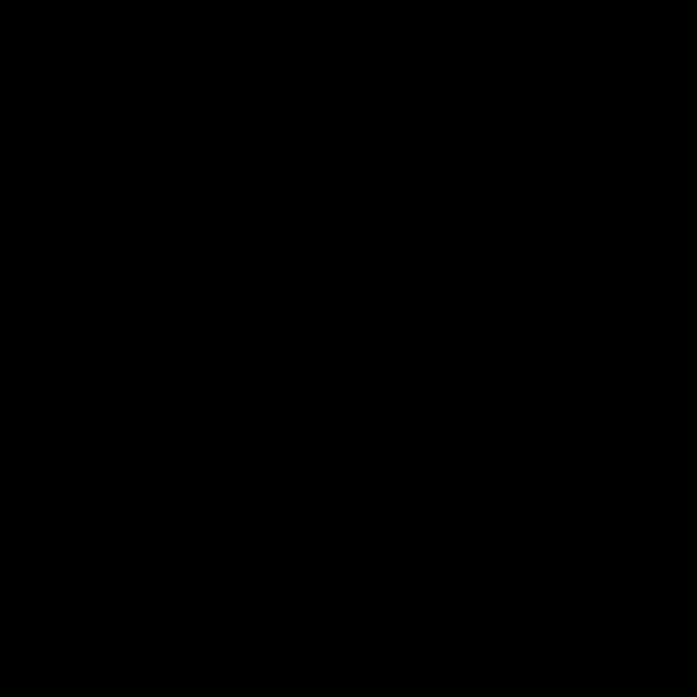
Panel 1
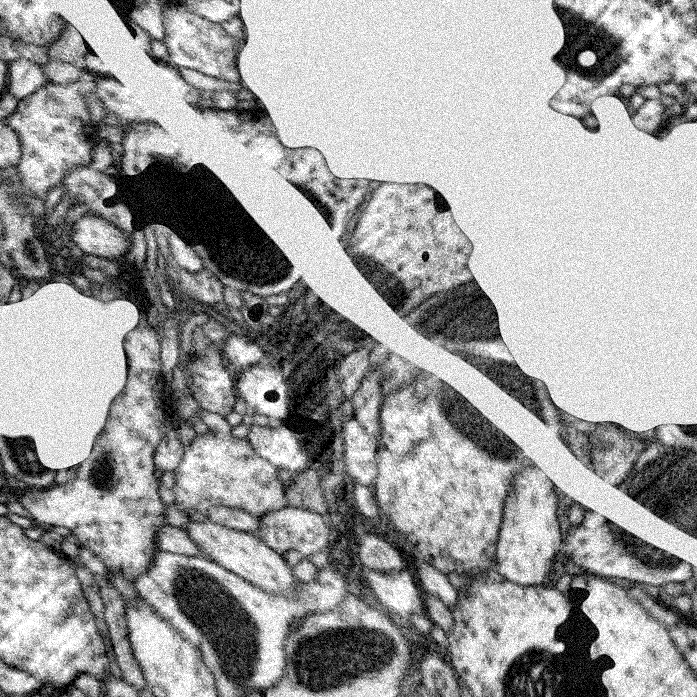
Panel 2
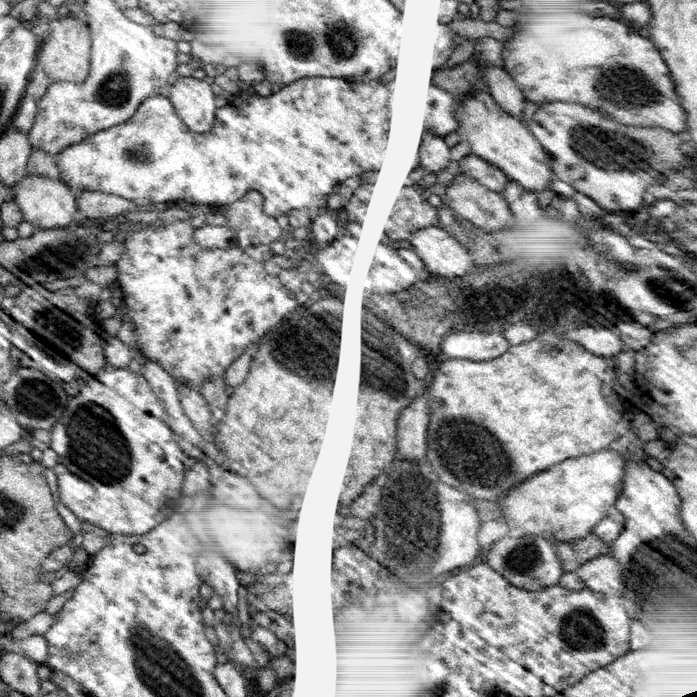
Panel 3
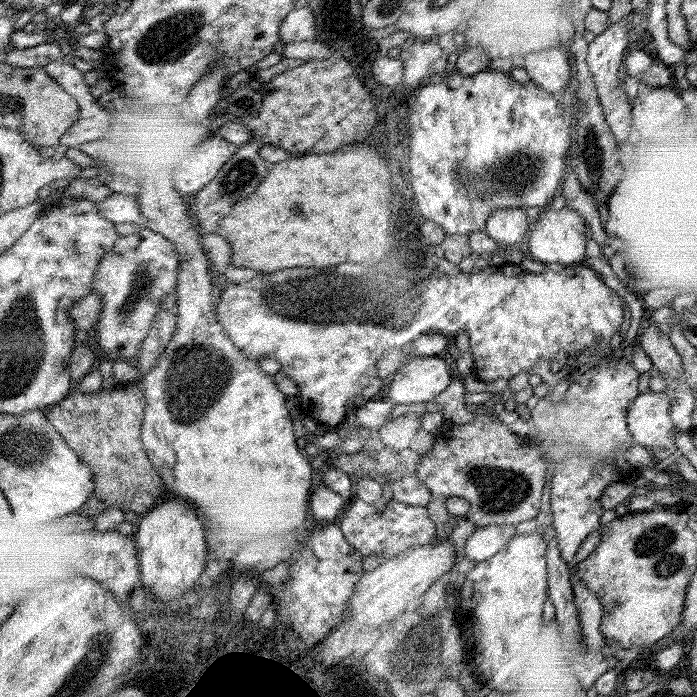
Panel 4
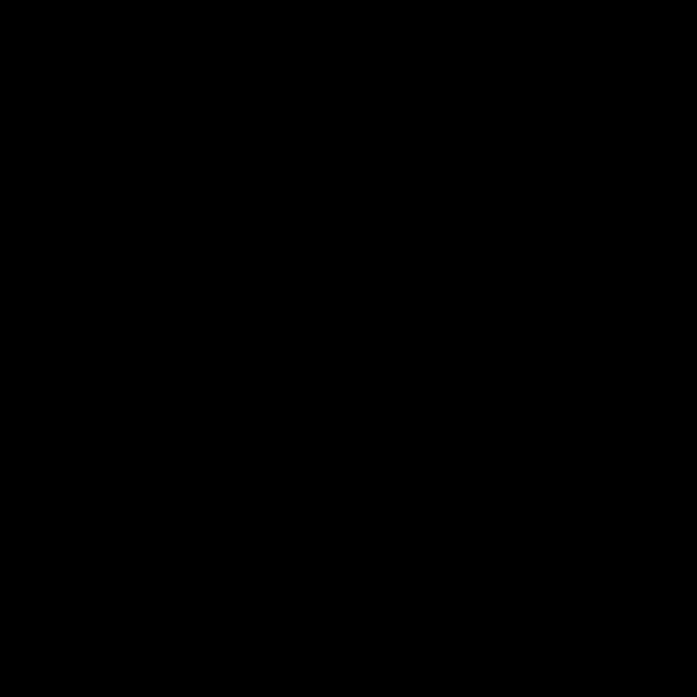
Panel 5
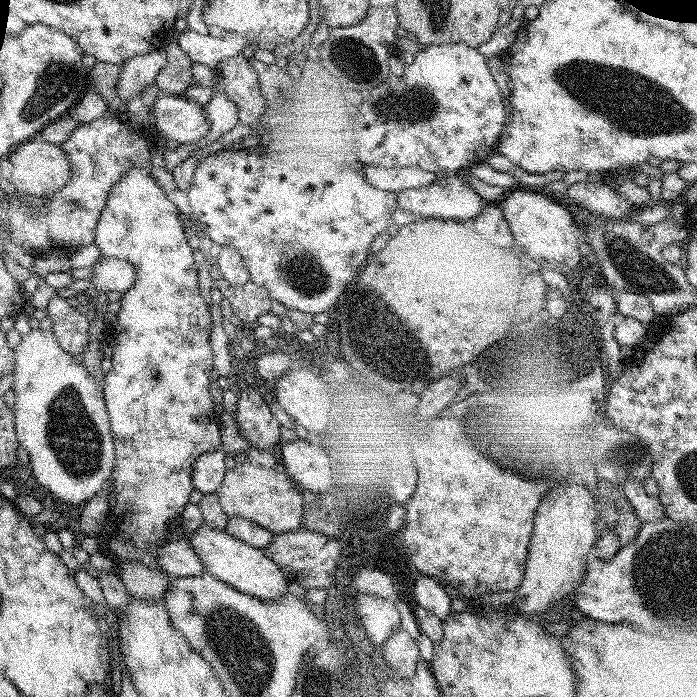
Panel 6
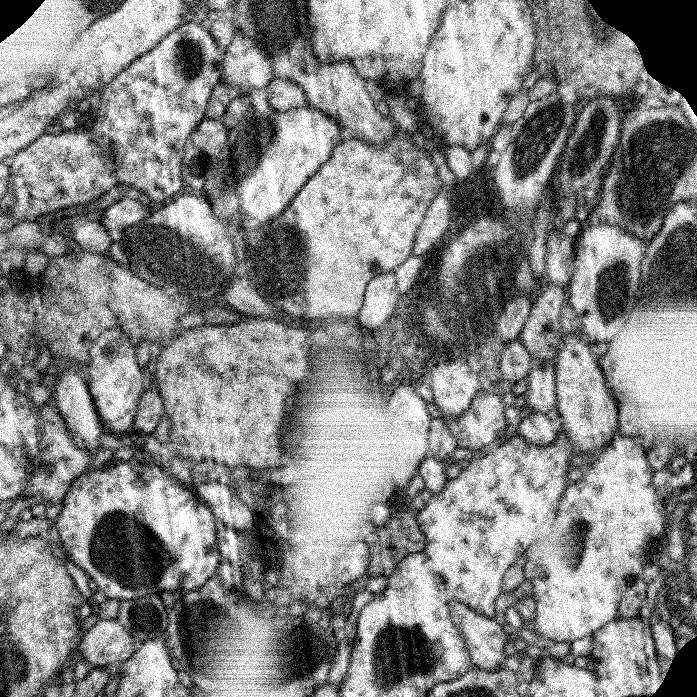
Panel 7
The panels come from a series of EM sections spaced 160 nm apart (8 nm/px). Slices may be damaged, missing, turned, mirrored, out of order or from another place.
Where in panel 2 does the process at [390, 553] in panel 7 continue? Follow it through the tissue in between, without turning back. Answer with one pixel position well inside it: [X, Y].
[206, 288]

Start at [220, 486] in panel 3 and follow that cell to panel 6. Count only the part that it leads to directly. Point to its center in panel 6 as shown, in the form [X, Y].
[491, 224]

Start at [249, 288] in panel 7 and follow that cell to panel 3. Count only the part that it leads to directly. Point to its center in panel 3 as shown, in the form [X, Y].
[412, 442]

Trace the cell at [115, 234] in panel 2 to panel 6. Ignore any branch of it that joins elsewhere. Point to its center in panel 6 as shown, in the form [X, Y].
[109, 275]

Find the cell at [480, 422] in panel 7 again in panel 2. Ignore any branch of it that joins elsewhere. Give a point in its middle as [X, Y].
[213, 387]

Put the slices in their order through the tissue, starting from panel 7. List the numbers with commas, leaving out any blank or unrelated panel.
7, 3, 6, 2, 4

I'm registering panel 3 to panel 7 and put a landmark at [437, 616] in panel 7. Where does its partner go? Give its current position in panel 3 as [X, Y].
[187, 138]

